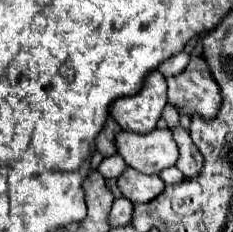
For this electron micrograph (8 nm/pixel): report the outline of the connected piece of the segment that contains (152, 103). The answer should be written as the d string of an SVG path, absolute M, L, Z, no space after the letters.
M155 72L145 80L141 92L115 100L115 104L111 104L111 116L123 130L147 134L155 130L165 104L167 80L161 72Z

